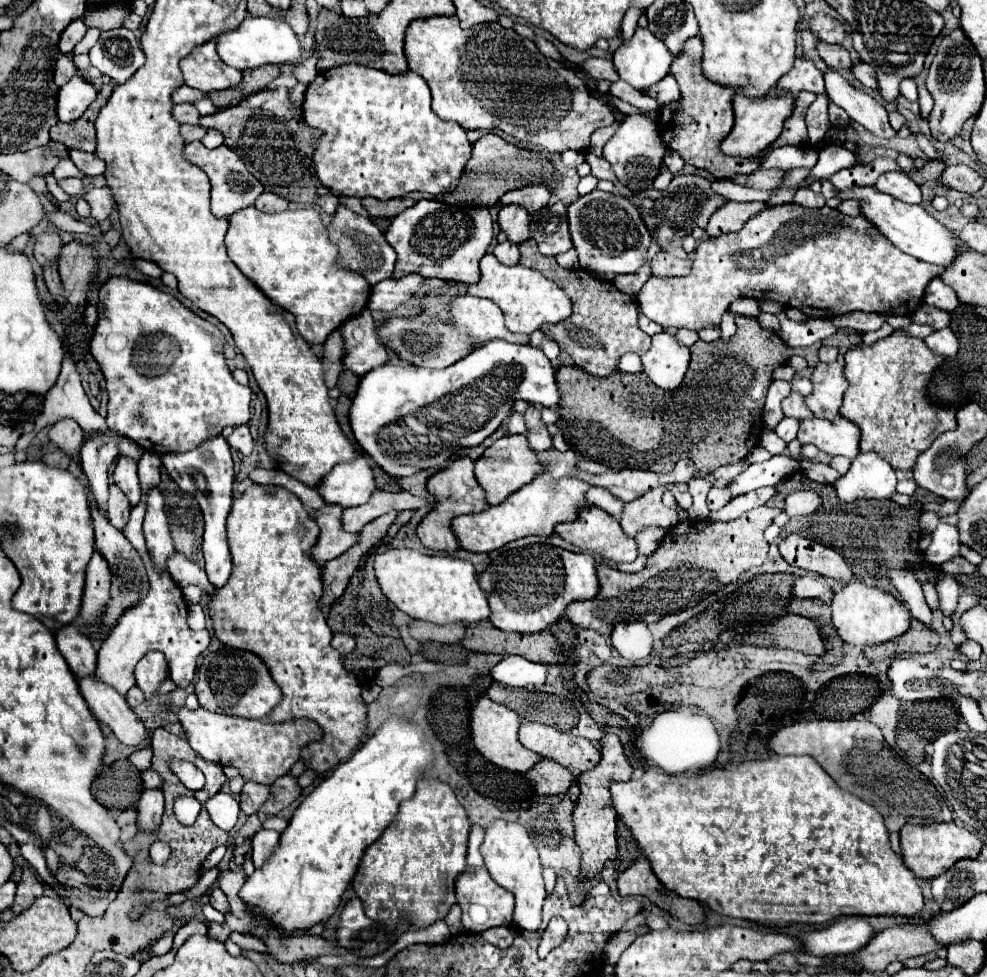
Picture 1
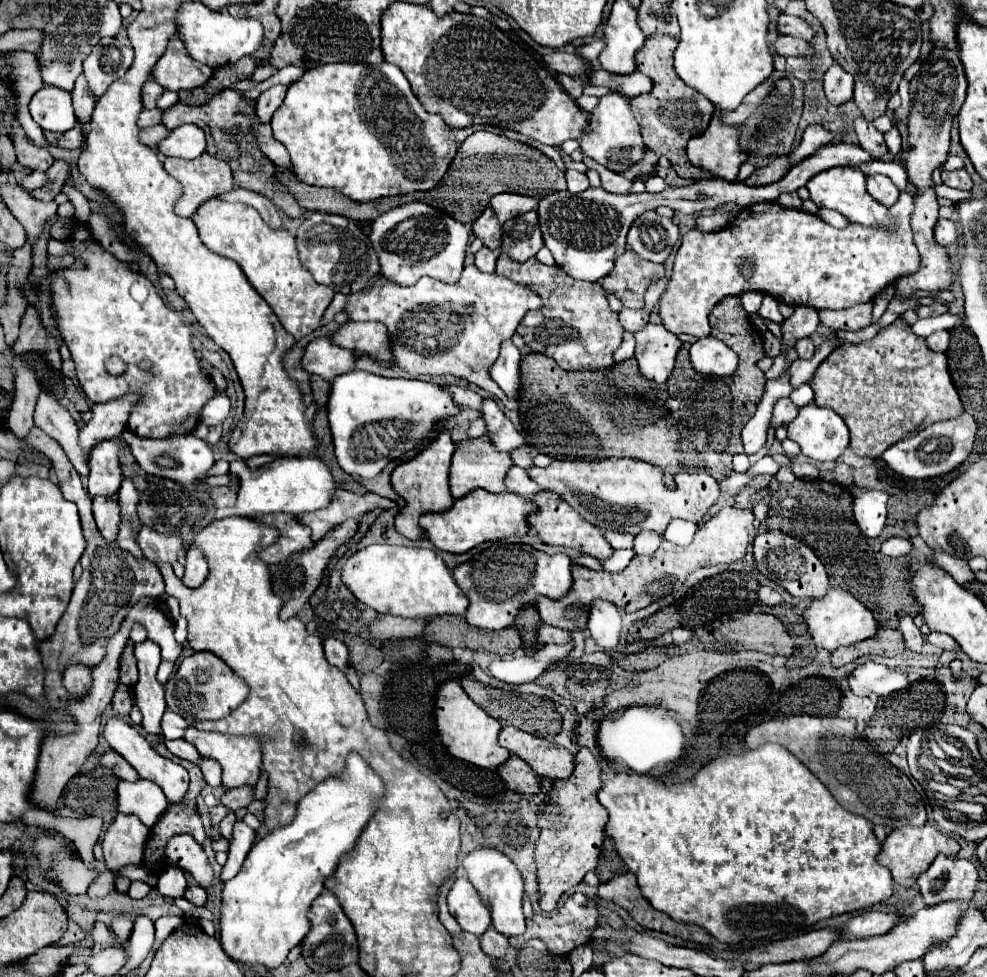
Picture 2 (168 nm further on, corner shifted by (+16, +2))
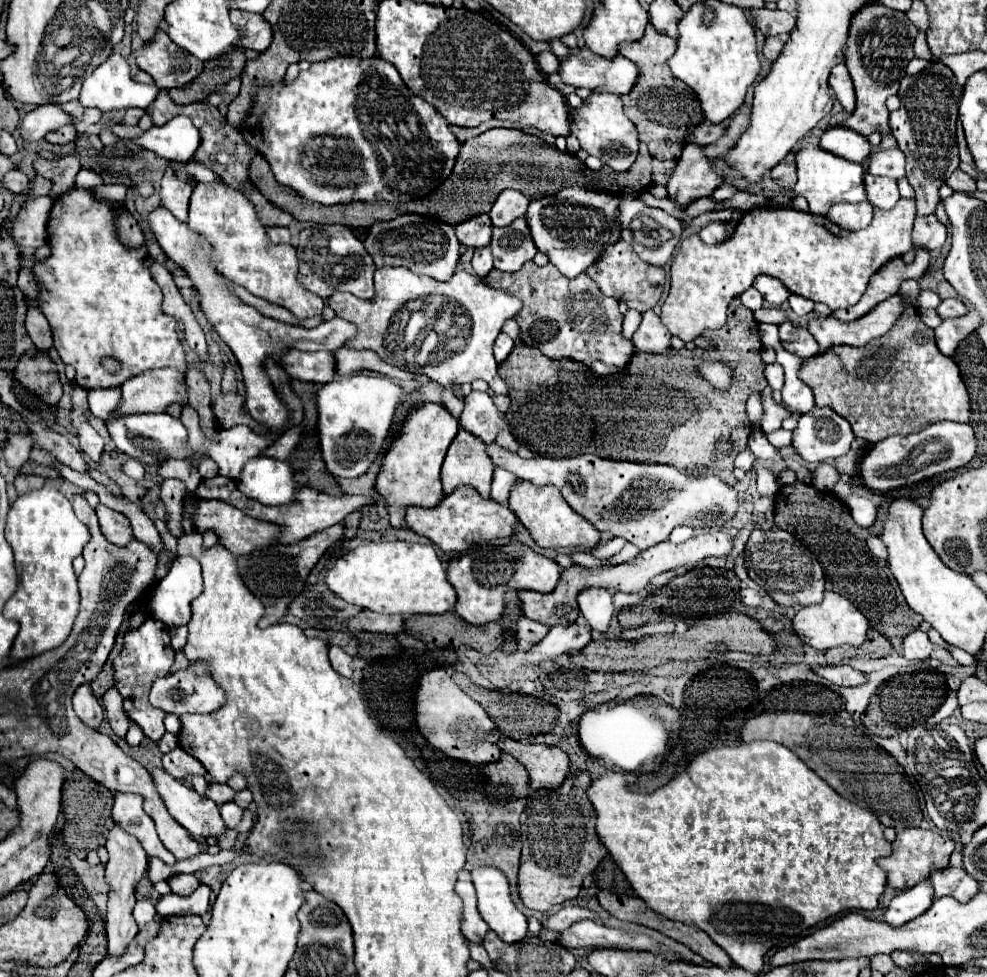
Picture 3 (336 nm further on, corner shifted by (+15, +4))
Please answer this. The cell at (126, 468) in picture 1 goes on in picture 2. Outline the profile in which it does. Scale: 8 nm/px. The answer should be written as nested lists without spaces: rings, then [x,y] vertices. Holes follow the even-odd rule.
[[[100,441],[90,451],[90,477],[88,477],[88,495],[114,497],[122,483],[122,471],[118,461],[118,443]]]

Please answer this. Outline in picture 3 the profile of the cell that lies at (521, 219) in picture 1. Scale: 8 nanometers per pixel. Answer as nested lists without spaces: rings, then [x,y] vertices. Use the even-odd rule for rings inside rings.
[[[487,213],[471,217],[469,221],[463,221],[455,227],[457,237],[467,247],[487,247],[491,243],[491,217]]]

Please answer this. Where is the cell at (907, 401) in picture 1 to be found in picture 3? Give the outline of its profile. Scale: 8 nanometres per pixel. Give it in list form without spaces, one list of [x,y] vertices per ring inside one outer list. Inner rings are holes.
[[[907,307],[905,315],[895,321],[885,337],[879,337],[865,347],[833,347],[823,355],[811,357],[811,361],[803,361],[799,377],[813,389],[817,407],[831,407],[851,423],[857,439],[869,443],[879,443],[891,435],[911,435],[943,419],[959,423],[969,421],[969,395],[961,381],[959,367],[951,357],[941,355],[935,345],[933,329],[919,319],[915,307]]]

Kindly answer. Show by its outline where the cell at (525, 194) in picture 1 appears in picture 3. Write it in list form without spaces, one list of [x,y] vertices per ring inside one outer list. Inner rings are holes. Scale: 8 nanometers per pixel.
[[[503,191],[499,193],[497,201],[493,203],[489,215],[491,215],[491,223],[495,227],[505,227],[509,225],[513,219],[523,217],[527,213],[529,207],[529,199],[523,193],[517,191]]]

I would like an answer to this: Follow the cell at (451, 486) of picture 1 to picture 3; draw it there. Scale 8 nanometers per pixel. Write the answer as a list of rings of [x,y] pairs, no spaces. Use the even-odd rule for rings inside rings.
[[[425,403],[411,411],[399,437],[391,445],[383,459],[383,467],[377,475],[375,489],[387,499],[387,511],[391,525],[401,529],[405,525],[407,507],[435,507],[443,501],[445,493],[441,489],[441,465],[447,455],[451,441],[459,431],[459,421],[441,405]]]

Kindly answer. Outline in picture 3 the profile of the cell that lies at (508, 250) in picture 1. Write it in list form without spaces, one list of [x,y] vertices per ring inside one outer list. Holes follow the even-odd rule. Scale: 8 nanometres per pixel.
[[[483,247],[483,249],[475,249],[475,255],[473,255],[473,261],[471,261],[475,273],[479,277],[487,277],[487,273],[493,269],[493,255],[491,255],[491,249],[489,247]]]

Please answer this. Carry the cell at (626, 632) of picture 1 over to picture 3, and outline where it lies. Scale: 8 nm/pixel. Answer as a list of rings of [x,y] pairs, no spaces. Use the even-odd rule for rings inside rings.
[[[585,589],[579,597],[581,615],[587,619],[591,629],[599,633],[607,633],[611,617],[613,617],[613,595],[607,589]]]

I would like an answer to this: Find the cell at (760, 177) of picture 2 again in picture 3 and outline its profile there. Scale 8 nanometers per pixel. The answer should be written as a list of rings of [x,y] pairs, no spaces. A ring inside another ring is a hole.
[[[789,153],[789,155],[785,157],[785,161],[781,161],[777,167],[771,169],[771,179],[773,179],[777,185],[789,189],[789,187],[793,187],[795,181],[797,181],[795,171],[797,171],[797,165],[795,165],[795,153]]]

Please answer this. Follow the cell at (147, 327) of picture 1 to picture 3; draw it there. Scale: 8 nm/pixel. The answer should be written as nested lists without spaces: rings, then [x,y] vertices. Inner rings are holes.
[[[69,189],[65,195],[61,195],[55,203],[53,203],[53,209],[51,209],[51,217],[49,217],[49,223],[47,223],[47,233],[49,233],[49,245],[53,247],[51,255],[45,259],[45,261],[39,261],[35,267],[33,267],[33,273],[37,273],[37,279],[41,281],[41,295],[37,297],[39,301],[39,307],[43,311],[43,315],[47,317],[49,325],[51,325],[51,331],[53,331],[53,343],[55,343],[55,349],[59,353],[59,357],[63,359],[63,363],[69,363],[75,367],[77,371],[77,377],[75,377],[75,383],[87,391],[91,389],[115,389],[115,387],[121,387],[127,379],[143,373],[145,369],[155,369],[155,367],[175,367],[179,371],[187,369],[187,361],[185,361],[185,351],[183,351],[183,345],[181,345],[181,339],[177,335],[177,319],[167,315],[161,305],[163,305],[163,293],[159,289],[159,285],[153,281],[153,277],[149,275],[149,269],[147,269],[147,249],[125,249],[117,235],[115,235],[115,225],[113,225],[113,207],[109,207],[107,203],[101,203],[97,201],[89,189]],[[109,355],[109,357],[115,357],[117,361],[121,361],[121,371],[119,373],[107,373],[103,367],[101,367],[101,359]]]

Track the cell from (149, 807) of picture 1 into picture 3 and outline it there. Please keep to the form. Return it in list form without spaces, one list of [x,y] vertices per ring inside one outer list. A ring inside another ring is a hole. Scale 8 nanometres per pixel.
[[[115,825],[109,831],[105,847],[109,851],[109,861],[105,865],[105,881],[109,885],[109,903],[107,903],[107,917],[105,917],[107,953],[111,957],[121,957],[127,951],[129,943],[137,935],[137,925],[135,925],[135,919],[133,919],[131,911],[133,911],[133,905],[137,901],[135,899],[135,885],[141,881],[141,877],[147,871],[147,853],[141,847],[139,839],[133,837],[133,835],[129,835],[119,825]]]

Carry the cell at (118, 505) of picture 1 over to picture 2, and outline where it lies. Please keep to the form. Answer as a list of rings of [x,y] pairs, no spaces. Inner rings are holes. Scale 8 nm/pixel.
[[[96,497],[94,499],[94,517],[96,525],[106,541],[114,541],[120,527],[120,507],[114,497]]]

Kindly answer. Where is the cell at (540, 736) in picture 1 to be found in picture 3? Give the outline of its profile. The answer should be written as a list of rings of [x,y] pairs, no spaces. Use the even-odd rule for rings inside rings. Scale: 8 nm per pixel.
[[[511,737],[499,739],[499,747],[525,765],[525,769],[529,771],[531,789],[555,789],[569,775],[569,757],[559,747],[521,743]]]

